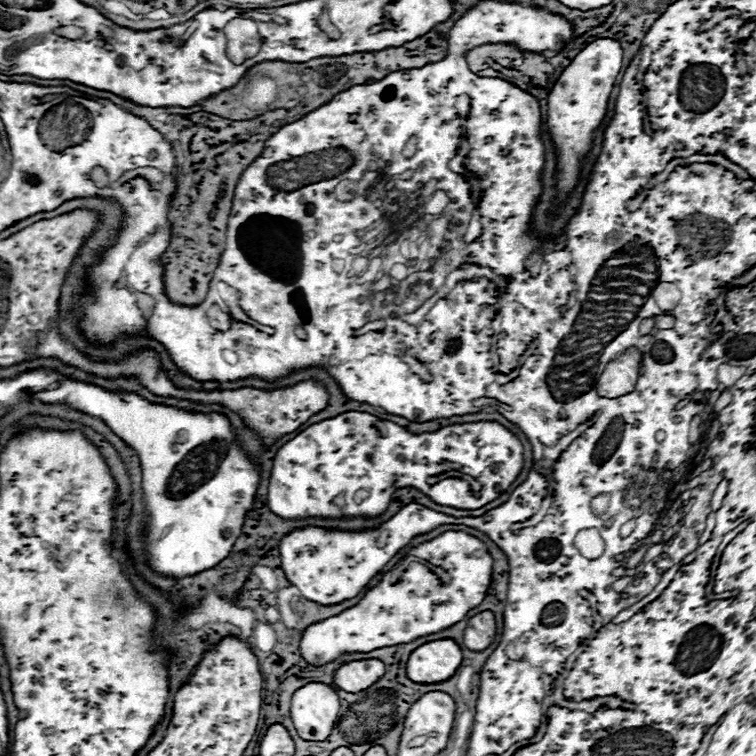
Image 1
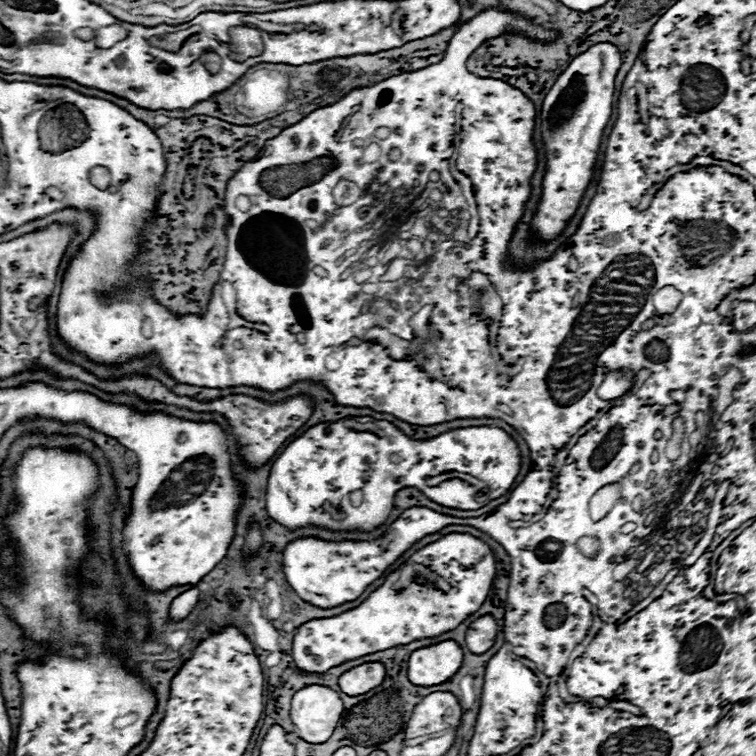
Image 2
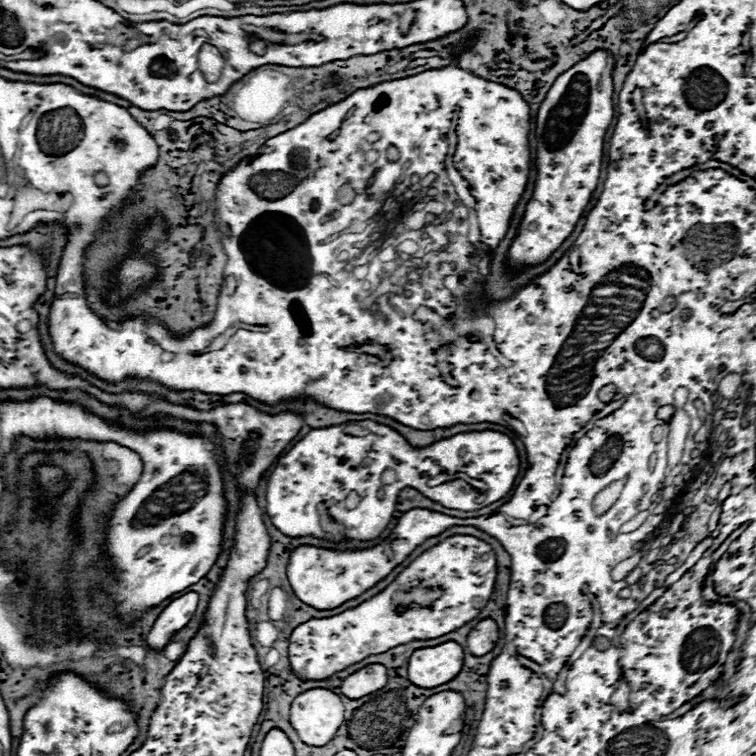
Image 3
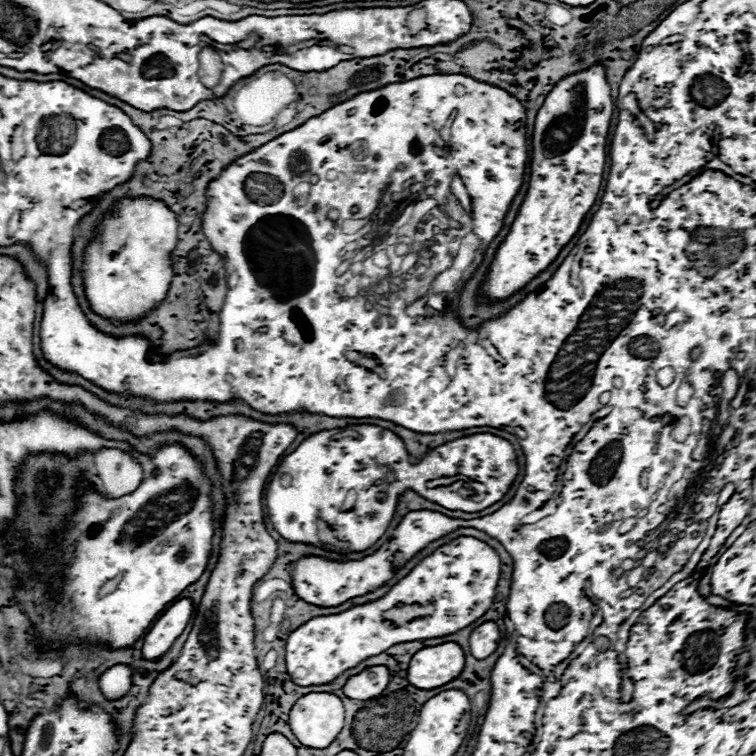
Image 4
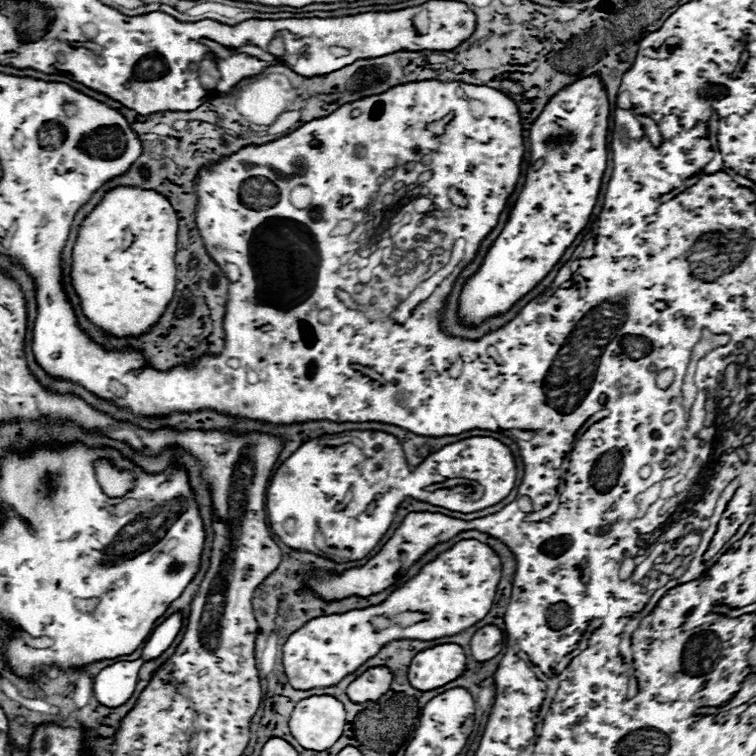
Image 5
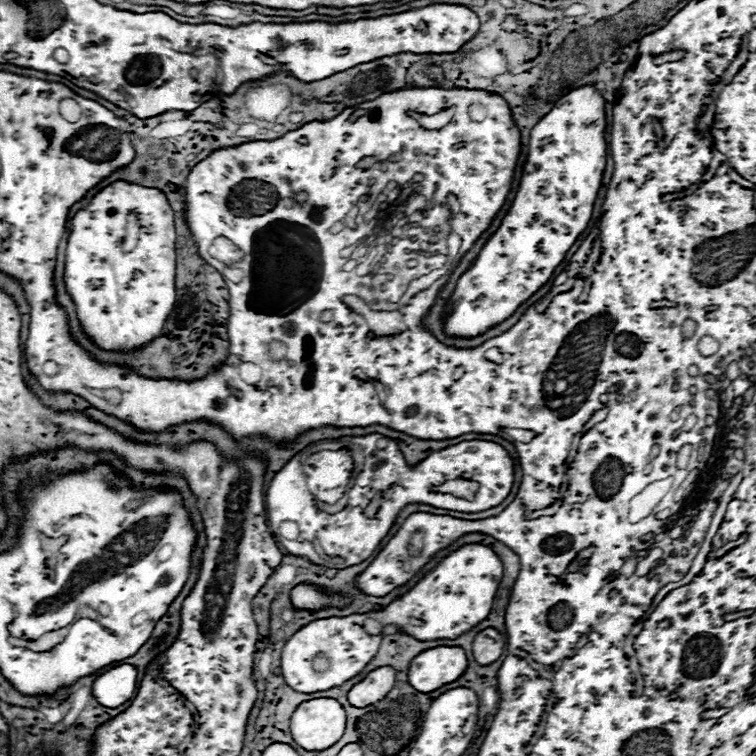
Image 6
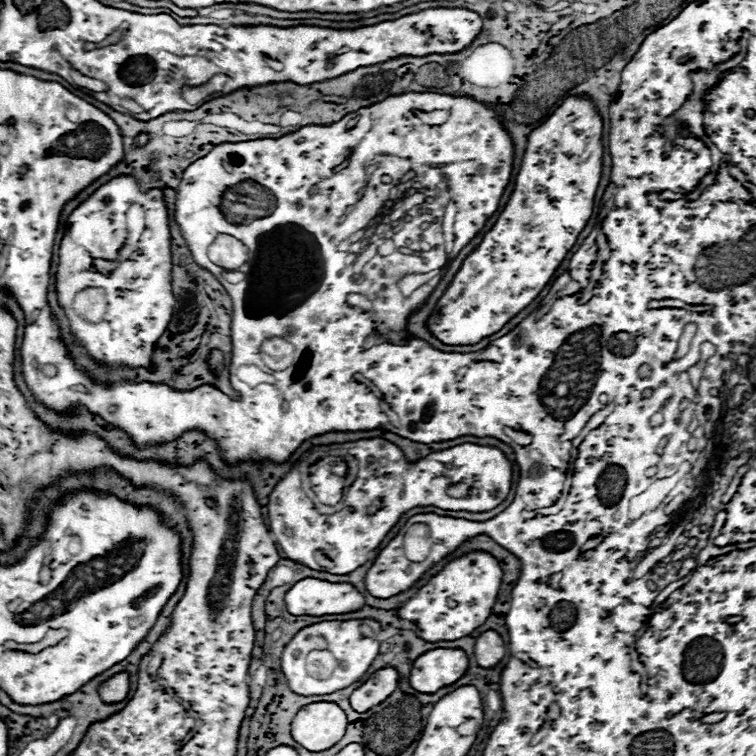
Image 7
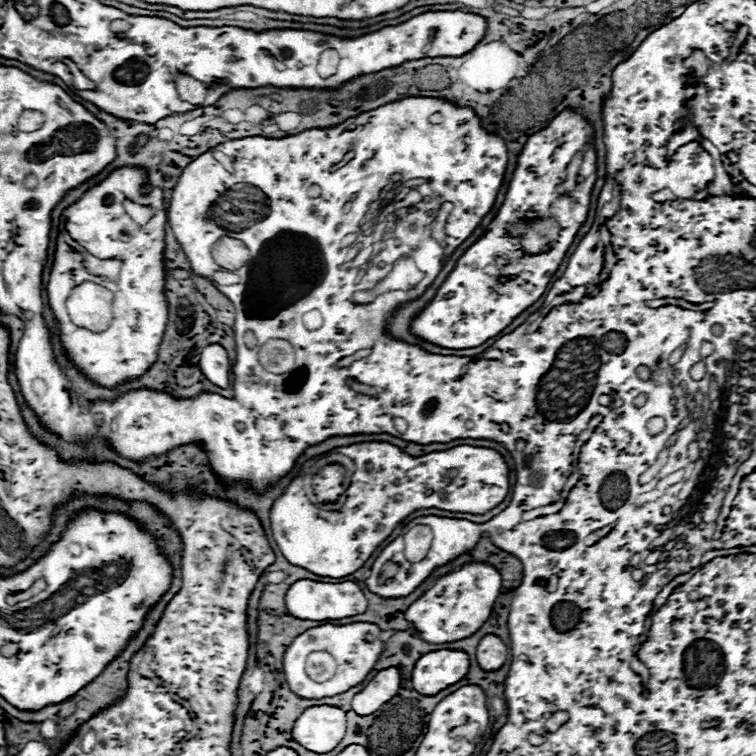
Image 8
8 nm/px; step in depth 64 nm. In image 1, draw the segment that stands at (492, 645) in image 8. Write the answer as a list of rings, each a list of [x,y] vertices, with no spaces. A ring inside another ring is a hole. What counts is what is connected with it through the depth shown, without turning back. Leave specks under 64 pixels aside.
[[[486,610],[468,620],[468,626],[464,630],[464,646],[472,652],[482,652],[494,642],[494,636],[496,636],[494,614]]]

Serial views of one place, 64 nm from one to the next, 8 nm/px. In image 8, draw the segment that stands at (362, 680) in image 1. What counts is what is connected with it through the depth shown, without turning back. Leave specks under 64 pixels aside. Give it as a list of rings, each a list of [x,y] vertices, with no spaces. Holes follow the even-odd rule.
[[[386,668],[378,672],[374,680],[352,698],[352,710],[358,712],[358,716],[374,714],[398,694],[400,682],[402,682],[402,676],[398,668]]]

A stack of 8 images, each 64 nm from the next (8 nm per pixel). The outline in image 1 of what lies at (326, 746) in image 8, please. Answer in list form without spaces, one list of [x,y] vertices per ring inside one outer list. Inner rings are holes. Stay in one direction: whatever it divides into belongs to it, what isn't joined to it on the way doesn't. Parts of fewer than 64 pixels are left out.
[[[306,684],[292,696],[290,718],[302,740],[322,742],[340,720],[340,698],[326,684]]]

